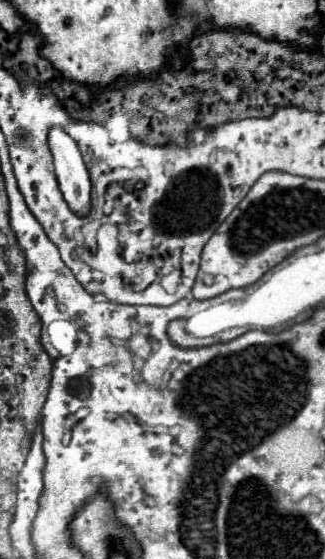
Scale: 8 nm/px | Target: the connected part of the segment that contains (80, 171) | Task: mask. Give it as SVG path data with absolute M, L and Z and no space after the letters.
M53 126L47 134L49 150L55 162L55 176L61 182L61 192L71 206L71 210L79 216L89 212L89 192L91 192L91 178L79 146L75 140L59 126Z

